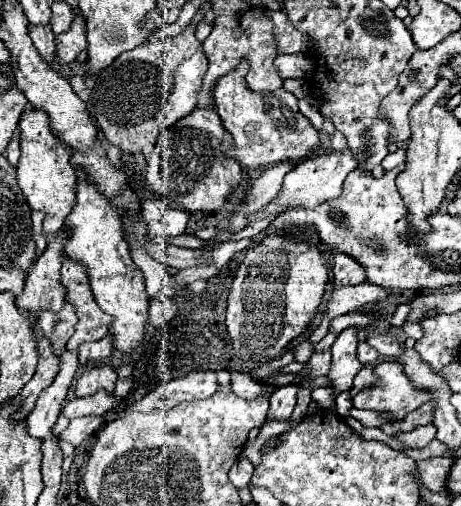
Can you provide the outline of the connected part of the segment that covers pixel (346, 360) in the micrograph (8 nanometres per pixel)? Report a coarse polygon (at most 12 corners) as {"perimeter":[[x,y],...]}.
{"perimeter":[[344,329],[332,345],[334,397],[350,391],[364,367],[356,357],[356,331]]}

